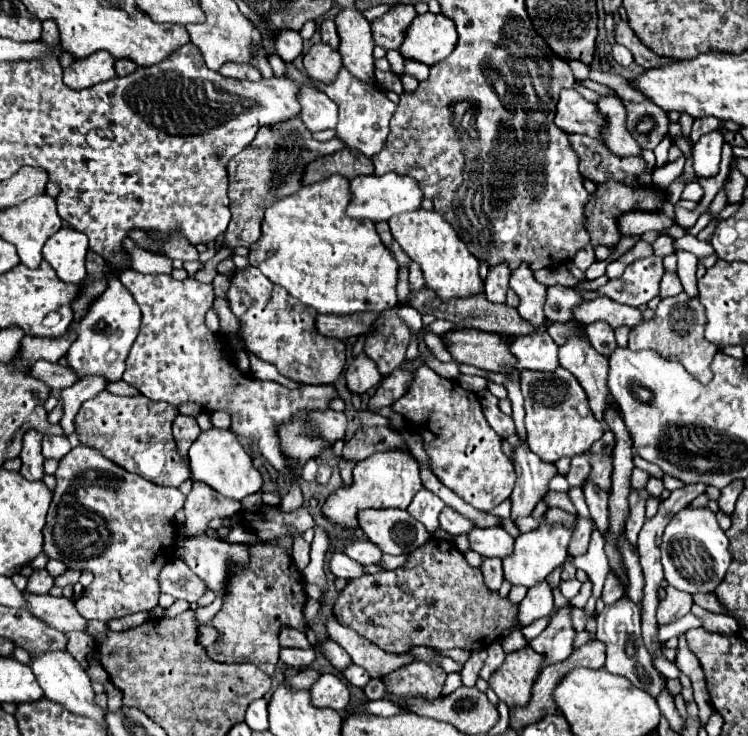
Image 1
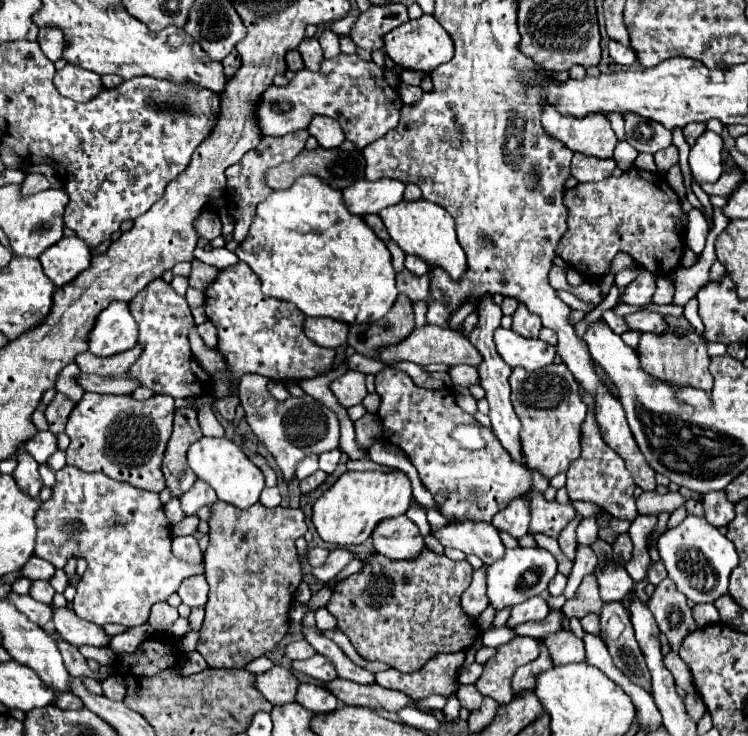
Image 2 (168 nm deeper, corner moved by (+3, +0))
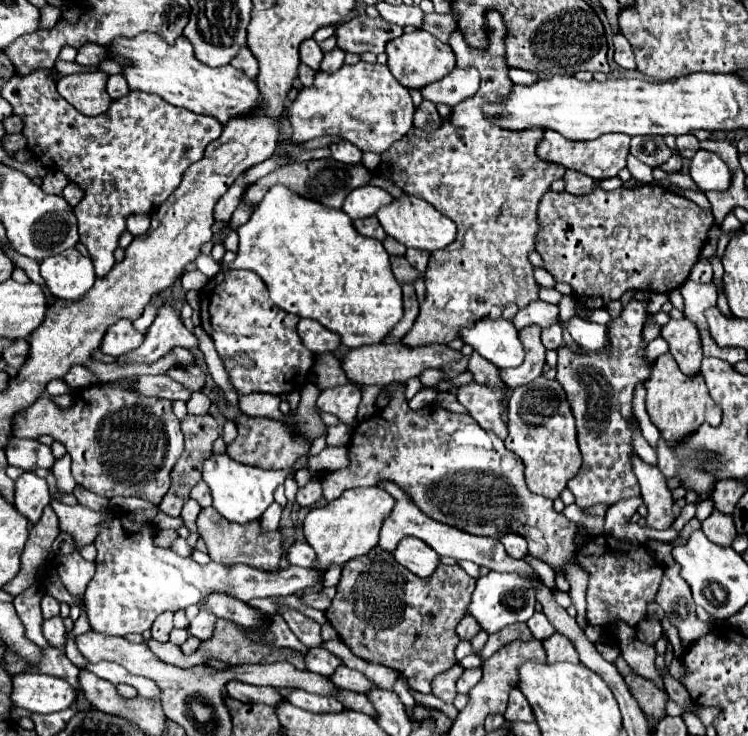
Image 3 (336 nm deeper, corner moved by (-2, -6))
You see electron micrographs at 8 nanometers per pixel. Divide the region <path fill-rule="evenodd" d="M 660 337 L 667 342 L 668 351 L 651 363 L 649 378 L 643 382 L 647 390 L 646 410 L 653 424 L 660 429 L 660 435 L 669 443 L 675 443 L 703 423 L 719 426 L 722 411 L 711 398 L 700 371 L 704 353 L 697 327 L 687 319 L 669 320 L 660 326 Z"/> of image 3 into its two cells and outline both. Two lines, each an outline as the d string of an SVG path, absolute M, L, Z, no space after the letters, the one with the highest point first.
M687 319L669 320L660 326L660 337L667 342L669 353L672 354L684 374L697 374L700 371L701 361L704 358L702 340L697 327L692 322Z
M669 351L651 363L649 378L643 383L647 390L646 410L653 424L660 429L660 435L669 443L678 442L703 423L719 426L722 421L722 411L711 398L701 371L697 374L684 374Z

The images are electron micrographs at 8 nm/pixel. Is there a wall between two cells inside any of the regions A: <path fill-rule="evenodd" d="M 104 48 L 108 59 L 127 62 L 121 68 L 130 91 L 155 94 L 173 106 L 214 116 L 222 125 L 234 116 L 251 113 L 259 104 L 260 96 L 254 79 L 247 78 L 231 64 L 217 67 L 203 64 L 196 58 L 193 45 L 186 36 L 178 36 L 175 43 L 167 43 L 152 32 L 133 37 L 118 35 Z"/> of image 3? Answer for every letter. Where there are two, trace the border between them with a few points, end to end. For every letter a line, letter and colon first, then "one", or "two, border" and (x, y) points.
A: one

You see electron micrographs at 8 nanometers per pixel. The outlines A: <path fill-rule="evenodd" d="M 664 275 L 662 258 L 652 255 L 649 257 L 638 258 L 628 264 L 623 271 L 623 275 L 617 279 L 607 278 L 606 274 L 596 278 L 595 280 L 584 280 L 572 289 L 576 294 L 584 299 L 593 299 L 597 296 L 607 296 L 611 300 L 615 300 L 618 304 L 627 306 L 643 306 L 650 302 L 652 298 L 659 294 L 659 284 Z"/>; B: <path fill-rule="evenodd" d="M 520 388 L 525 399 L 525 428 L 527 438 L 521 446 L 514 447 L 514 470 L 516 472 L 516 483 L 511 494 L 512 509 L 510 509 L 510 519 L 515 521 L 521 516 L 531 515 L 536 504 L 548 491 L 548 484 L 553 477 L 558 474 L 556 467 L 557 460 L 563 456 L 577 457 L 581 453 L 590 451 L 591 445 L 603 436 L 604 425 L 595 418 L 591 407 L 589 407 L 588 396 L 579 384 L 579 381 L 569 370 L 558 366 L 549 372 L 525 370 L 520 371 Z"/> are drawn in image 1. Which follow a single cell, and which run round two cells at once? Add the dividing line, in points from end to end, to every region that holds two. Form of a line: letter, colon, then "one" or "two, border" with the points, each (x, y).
A: two, border (609, 278), (597, 289), (593, 291), (587, 290), (581, 295)
B: two, border (523, 443), (544, 461), (555, 463)

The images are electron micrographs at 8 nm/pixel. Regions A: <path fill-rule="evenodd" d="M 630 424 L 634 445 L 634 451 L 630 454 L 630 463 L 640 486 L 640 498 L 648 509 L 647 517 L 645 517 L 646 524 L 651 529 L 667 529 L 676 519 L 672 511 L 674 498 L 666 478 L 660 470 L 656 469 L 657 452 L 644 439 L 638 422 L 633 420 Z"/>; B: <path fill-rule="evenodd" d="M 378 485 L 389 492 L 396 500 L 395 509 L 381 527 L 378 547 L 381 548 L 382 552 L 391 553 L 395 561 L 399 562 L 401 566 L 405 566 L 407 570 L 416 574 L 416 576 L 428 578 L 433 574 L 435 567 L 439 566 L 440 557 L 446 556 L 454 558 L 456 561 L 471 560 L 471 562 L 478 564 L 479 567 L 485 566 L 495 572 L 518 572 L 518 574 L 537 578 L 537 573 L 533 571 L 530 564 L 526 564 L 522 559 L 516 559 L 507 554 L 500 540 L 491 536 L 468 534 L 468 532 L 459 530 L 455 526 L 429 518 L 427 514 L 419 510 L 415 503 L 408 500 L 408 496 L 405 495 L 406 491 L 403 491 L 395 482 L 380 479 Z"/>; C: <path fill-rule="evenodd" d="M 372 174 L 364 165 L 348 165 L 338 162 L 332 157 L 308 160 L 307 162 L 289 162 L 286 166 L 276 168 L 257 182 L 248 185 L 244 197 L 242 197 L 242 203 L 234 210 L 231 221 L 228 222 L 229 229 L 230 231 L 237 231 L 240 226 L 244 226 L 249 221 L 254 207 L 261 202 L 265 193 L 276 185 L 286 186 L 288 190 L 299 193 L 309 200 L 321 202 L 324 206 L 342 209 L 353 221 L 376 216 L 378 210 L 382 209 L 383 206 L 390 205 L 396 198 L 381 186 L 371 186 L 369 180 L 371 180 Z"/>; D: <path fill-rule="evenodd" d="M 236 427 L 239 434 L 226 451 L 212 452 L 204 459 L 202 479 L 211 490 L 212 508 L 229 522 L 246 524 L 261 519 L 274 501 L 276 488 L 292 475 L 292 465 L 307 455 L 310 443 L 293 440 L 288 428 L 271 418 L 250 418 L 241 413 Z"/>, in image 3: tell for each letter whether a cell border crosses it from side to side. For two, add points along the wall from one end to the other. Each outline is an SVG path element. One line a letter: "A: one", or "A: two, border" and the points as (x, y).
A: two, border (634, 450), (644, 461), (655, 466)
B: two, border (389, 552), (405, 535), (414, 535), (422, 539), (439, 557)
C: two, border (368, 184), (356, 188), (342, 202), (342, 208)
D: two, border (226, 450), (233, 458), (264, 469), (291, 467)

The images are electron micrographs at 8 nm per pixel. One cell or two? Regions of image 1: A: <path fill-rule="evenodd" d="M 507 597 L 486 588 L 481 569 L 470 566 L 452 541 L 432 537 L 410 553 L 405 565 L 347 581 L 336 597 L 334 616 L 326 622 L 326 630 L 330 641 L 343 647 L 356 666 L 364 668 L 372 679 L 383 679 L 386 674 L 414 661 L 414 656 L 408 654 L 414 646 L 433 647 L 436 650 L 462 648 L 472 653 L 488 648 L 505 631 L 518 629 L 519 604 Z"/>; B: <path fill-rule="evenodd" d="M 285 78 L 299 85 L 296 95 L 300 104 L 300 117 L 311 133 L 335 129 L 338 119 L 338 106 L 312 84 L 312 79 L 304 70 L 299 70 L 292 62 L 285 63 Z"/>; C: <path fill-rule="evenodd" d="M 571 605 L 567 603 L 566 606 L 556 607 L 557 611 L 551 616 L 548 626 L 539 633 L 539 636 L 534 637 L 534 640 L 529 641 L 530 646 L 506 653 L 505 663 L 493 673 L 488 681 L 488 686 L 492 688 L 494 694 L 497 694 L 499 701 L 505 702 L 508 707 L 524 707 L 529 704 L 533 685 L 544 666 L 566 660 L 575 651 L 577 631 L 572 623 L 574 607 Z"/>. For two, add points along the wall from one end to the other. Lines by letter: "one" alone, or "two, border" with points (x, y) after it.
A: two, border (333, 617), (342, 625), (351, 627), (360, 635), (386, 651), (407, 653)
B: one
C: two, border (530, 646), (534, 651), (538, 651), (544, 656), (544, 665)

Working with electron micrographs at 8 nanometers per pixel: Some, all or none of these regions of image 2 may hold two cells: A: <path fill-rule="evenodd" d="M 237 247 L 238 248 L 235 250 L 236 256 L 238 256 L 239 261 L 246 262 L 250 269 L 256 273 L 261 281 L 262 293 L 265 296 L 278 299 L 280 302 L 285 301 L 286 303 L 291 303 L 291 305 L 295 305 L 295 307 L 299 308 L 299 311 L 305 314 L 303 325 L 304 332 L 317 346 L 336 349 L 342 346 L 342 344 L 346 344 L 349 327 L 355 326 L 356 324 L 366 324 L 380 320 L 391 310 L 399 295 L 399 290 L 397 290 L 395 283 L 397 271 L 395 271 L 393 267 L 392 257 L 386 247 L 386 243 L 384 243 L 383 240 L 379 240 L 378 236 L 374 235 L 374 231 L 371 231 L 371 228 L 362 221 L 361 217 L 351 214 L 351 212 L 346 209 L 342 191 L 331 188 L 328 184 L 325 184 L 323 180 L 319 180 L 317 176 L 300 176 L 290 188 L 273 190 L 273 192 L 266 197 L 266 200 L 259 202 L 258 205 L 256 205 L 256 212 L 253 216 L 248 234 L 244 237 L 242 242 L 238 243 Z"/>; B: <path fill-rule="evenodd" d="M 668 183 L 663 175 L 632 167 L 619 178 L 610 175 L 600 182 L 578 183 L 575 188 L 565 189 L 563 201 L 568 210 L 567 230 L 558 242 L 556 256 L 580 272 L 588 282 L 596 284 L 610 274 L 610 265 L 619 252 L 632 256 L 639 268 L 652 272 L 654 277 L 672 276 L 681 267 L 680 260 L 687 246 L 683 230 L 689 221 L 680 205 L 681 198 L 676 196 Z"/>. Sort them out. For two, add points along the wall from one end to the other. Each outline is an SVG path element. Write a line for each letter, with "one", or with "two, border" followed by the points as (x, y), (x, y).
A: two, border (305, 317), (331, 317), (349, 326)
B: one

